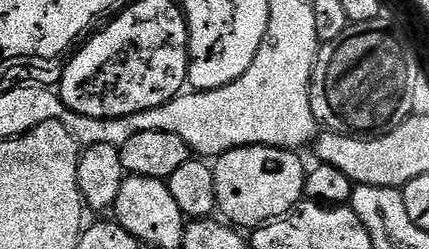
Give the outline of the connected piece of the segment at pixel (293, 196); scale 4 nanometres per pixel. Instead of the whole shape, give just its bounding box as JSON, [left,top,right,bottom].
[212,145,307,227]

